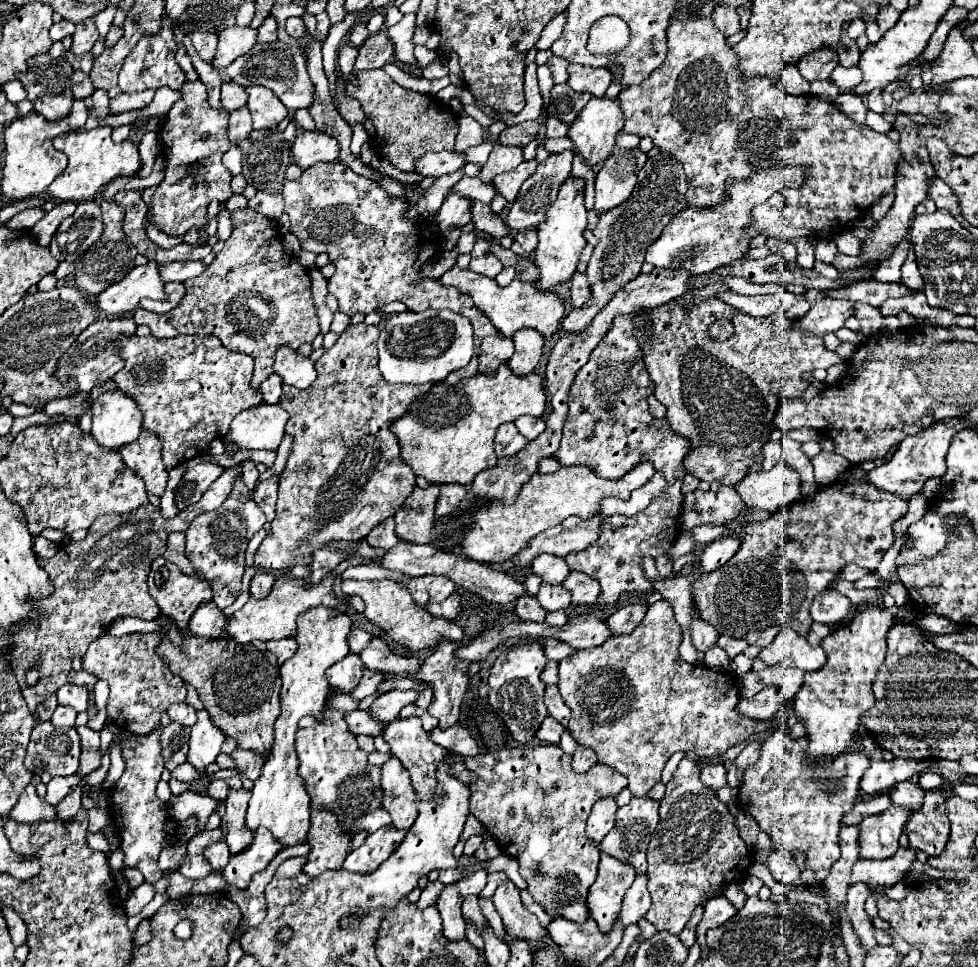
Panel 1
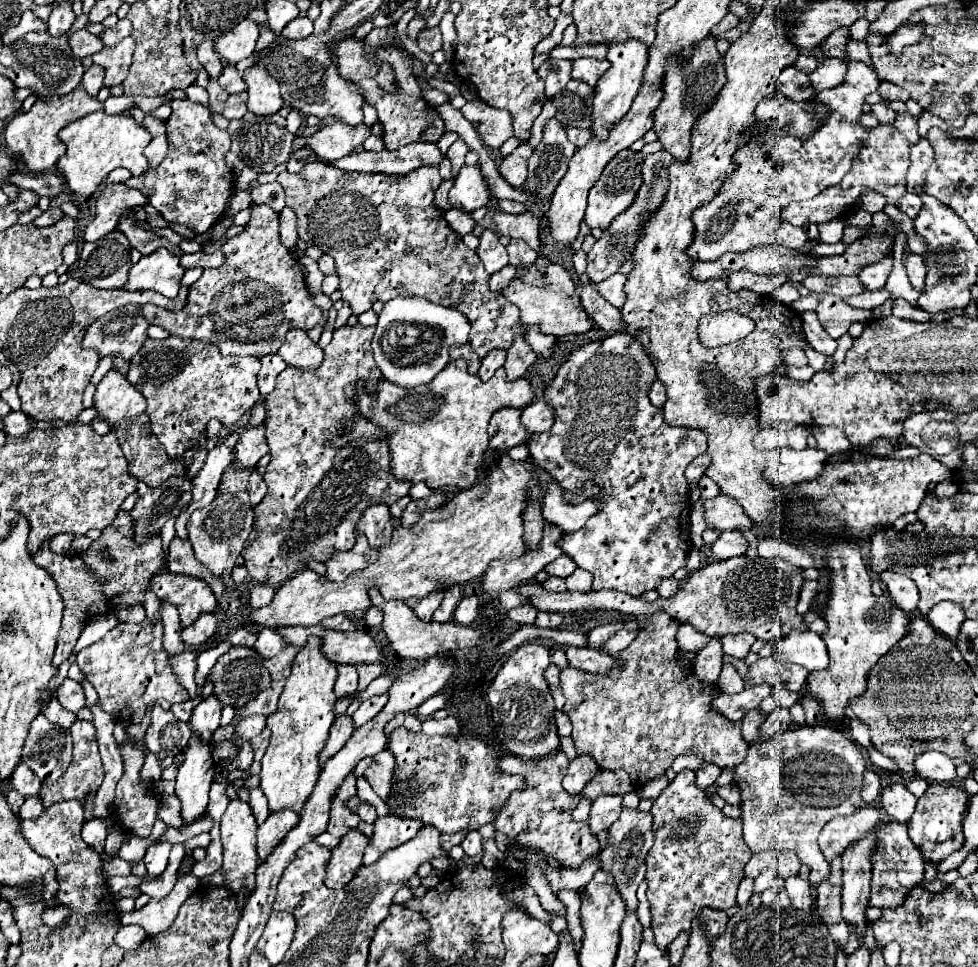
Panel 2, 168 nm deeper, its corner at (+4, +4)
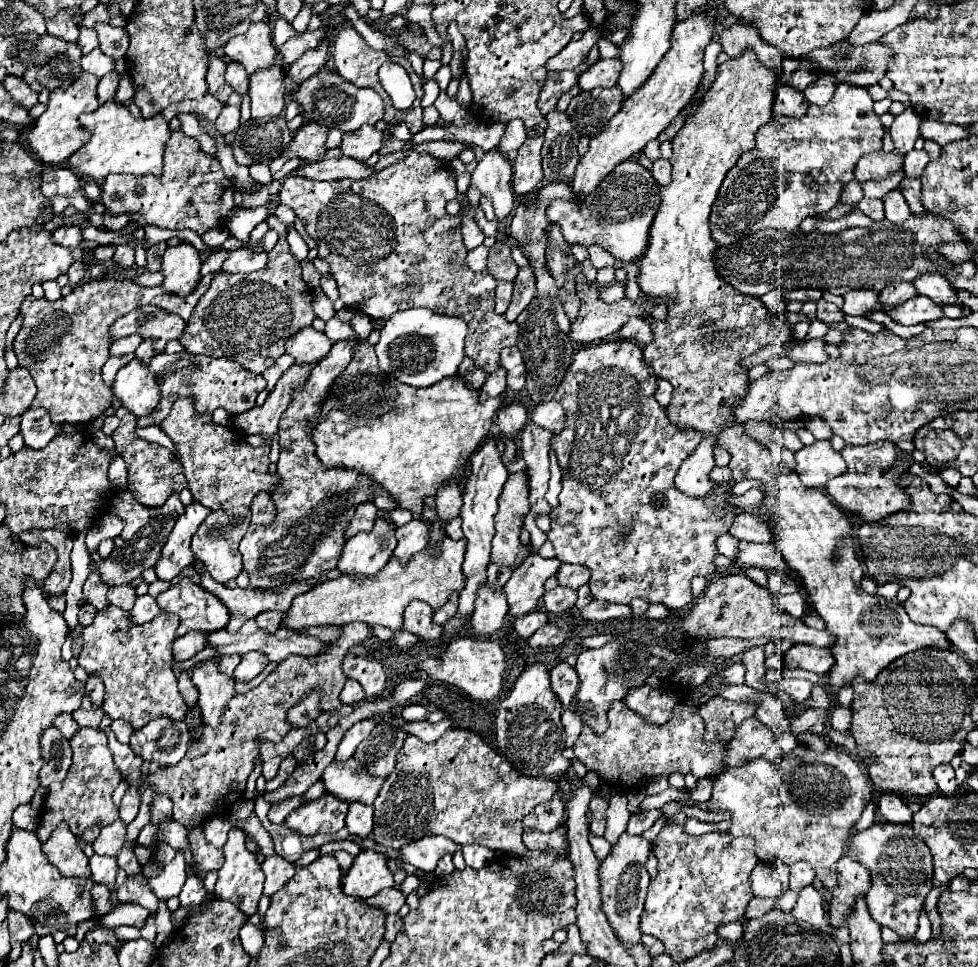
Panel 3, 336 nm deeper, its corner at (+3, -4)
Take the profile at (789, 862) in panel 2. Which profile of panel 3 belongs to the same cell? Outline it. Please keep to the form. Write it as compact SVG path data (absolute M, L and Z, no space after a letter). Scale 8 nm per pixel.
M797 862L791 866L791 890L799 892L803 890L805 886L809 886L815 878L815 872L813 872L813 866L811 864L805 864L805 862Z

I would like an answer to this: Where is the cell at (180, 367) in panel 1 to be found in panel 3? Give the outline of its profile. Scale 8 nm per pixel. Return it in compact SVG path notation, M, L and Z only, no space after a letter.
M161 352L161 354L157 354L151 360L149 368L159 378L161 404L149 416L141 418L139 426L161 424L163 418L169 414L173 402L177 398L183 398L183 396L193 396L195 398L195 402L199 406L199 414L213 412L219 406L223 406L231 414L239 414L239 412L245 412L245 410L253 408L257 394L267 388L263 376L253 374L253 372L237 366L233 360L225 360L225 358L195 356L195 354L189 354L189 352L181 352L181 354L165 354L165 352Z

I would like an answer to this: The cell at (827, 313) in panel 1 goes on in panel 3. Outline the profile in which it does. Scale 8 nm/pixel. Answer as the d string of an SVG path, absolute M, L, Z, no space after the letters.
M897 282L897 284L891 284L887 286L881 296L879 296L879 302L883 306L897 306L897 304L903 304L907 302L909 298L915 298L917 296L917 290L913 288L911 282Z

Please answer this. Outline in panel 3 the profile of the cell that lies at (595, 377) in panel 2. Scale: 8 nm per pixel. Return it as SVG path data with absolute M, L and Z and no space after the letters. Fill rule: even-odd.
M607 340L607 342L599 342L599 344L591 344L581 348L575 356L573 356L573 364L565 374L565 380L561 382L561 386L557 388L555 398L563 404L565 412L567 412L567 420L565 420L565 430L561 434L555 434L551 438L551 446L557 452L559 458L559 466L563 470L563 490L559 494L559 506L553 508L549 512L551 516L551 530L547 532L549 540L553 542L555 554L561 562L569 562L569 564L583 564L591 570L591 580L589 580L589 588L593 592L593 596L597 600L609 600L609 602L617 602L617 604L629 604L633 598L643 598L649 600L649 604L663 604L669 610L681 610L687 604L693 602L693 594L691 594L691 578L695 576L709 576L713 572L717 572L713 560L719 556L715 540L721 534L727 534L737 512L735 512L735 504L729 502L729 484L715 484L713 492L709 492L709 496L703 498L693 498L693 496L685 496L683 492L679 492L675 488L675 474L679 470L679 466L683 464L685 458L689 458L695 448L701 442L701 432L693 430L693 428L685 428L679 430L675 424L669 422L665 408L657 404L655 400L655 382L657 376L653 372L653 368L649 364L645 364L643 360L643 350L639 344L631 342L631 340ZM717 512L725 512L723 516L717 516Z

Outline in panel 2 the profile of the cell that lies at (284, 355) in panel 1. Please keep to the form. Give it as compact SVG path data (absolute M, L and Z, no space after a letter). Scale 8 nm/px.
M290 330L286 334L284 344L278 350L278 356L292 368L298 370L312 370L322 364L322 350L318 344L314 344L306 332L302 330Z

